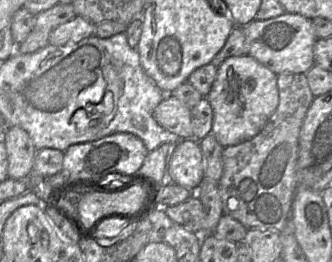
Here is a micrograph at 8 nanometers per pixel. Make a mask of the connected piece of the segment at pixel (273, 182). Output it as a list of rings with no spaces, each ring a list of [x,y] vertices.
[[[281,73],[277,76],[279,103],[264,128],[253,138],[239,144],[224,147],[223,173],[219,181],[223,213],[241,222],[247,229],[268,229],[281,232],[291,216],[294,194],[298,189],[297,160],[299,135],[315,98],[307,80],[306,73]]]

